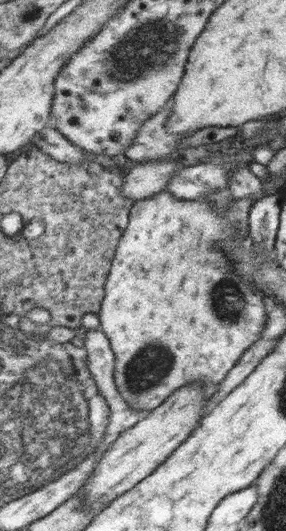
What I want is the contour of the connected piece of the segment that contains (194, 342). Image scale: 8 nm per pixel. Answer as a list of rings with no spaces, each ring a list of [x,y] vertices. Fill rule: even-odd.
[[[159,192],[159,194],[139,200],[134,204],[130,213],[130,224],[120,240],[116,258],[113,260],[108,281],[106,282],[106,297],[102,302],[102,309],[97,314],[100,319],[99,328],[110,337],[112,348],[117,356],[115,365],[115,380],[122,392],[123,398],[136,411],[149,411],[161,406],[178,388],[189,386],[191,383],[203,383],[209,386],[219,386],[227,378],[231,370],[242,359],[242,356],[250,350],[253,344],[260,339],[261,333],[266,328],[268,319],[265,296],[257,287],[249,284],[236,270],[236,264],[231,262],[231,257],[219,244],[226,243],[232,238],[246,238],[250,234],[250,211],[256,200],[253,197],[237,199],[229,212],[219,214],[215,212],[215,206],[209,201],[203,200],[179,200],[171,192]]]

